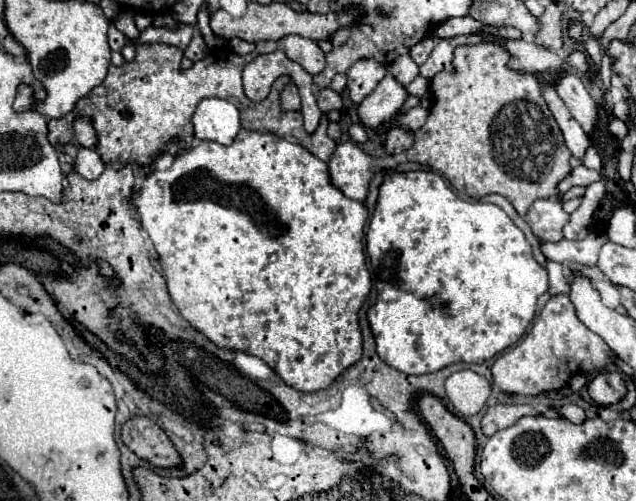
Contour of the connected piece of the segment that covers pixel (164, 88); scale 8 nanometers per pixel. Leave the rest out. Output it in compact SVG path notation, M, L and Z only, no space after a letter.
M259 41L255 51L249 55L235 55L231 49L211 51L205 59L197 61L191 69L181 69L181 51L177 47L165 45L165 43L139 43L137 55L133 61L127 61L121 67L111 65L105 81L99 87L95 87L87 97L79 99L75 109L67 113L67 117L51 119L47 123L49 127L47 139L53 147L73 143L75 119L89 117L97 135L97 153L101 155L101 161L105 165L137 163L141 167L147 167L157 155L171 153L175 157L183 149L191 149L191 143L195 139L193 121L191 121L195 107L205 97L217 97L217 99L231 101L241 111L243 129L279 135L283 139L289 139L291 143L305 147L311 155L319 157L321 161L329 161L337 143L327 137L327 123L329 123L327 113L343 107L339 93L335 93L331 87L321 89L321 95L317 99L319 109L321 109L321 119L315 133L307 133L303 129L301 113L289 111L285 115L279 109L279 93L283 85L289 83L289 81L283 81L283 77L275 79L271 93L265 101L253 103L245 97L243 85L241 85L243 67L251 63L257 55L271 53L271 51L273 51L273 41Z

